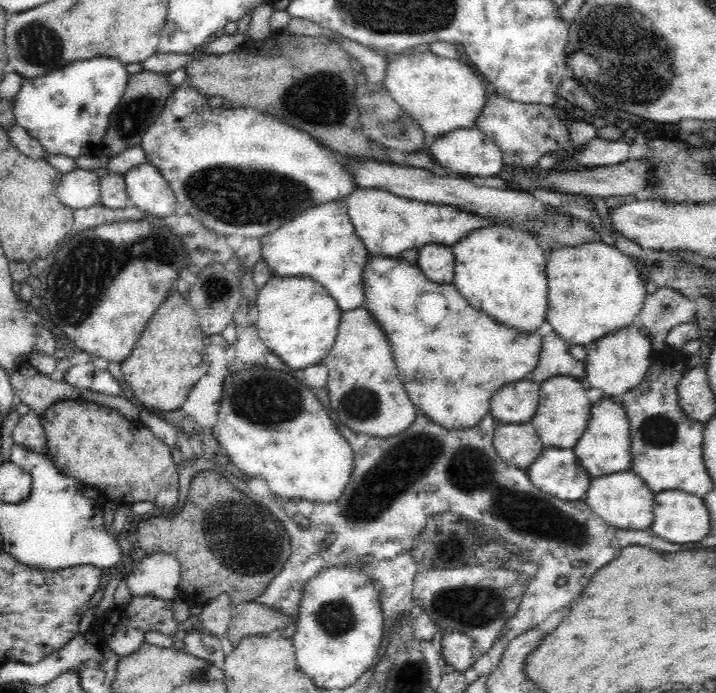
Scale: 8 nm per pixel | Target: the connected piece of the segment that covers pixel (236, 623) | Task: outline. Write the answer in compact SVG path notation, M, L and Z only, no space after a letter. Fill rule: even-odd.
M255 600L234 611L226 637L235 649L248 635L267 635L270 632L286 630L295 619L282 614L273 606L258 604Z

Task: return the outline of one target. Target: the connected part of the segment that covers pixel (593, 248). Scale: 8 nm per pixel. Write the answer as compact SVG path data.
M596 241L577 247L557 248L546 252L548 279L549 310L547 322L563 340L571 346L586 347L606 335L616 334L626 330L627 326L638 323L638 314L641 313L646 298L646 280L644 272L633 258L621 253L613 244Z

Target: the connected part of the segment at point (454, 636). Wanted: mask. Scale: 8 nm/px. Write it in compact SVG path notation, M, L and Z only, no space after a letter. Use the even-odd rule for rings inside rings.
M460 631L451 632L447 637L441 639L441 654L445 660L444 664L454 666L455 671L465 671L471 667L473 662L473 639Z

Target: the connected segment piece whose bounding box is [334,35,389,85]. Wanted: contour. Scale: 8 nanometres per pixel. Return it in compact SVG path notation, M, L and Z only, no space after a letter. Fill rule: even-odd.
M338 35L338 38L334 38L334 40L336 40L336 42L342 46L342 49L351 57L359 61L359 64L362 66L362 72L366 74L370 84L384 84L389 60L380 58L378 51L370 50L370 48L366 48L366 46L358 46L356 42L346 40L346 37L342 38L342 35Z

